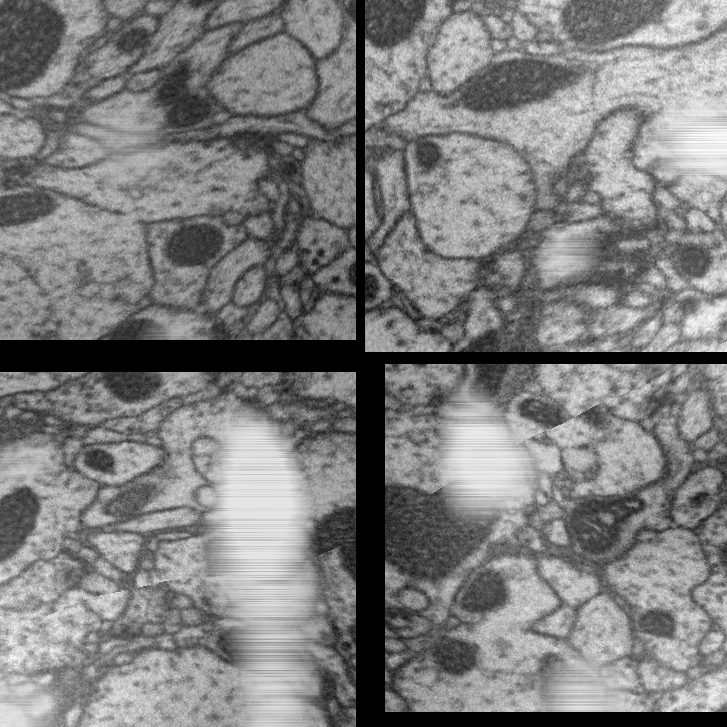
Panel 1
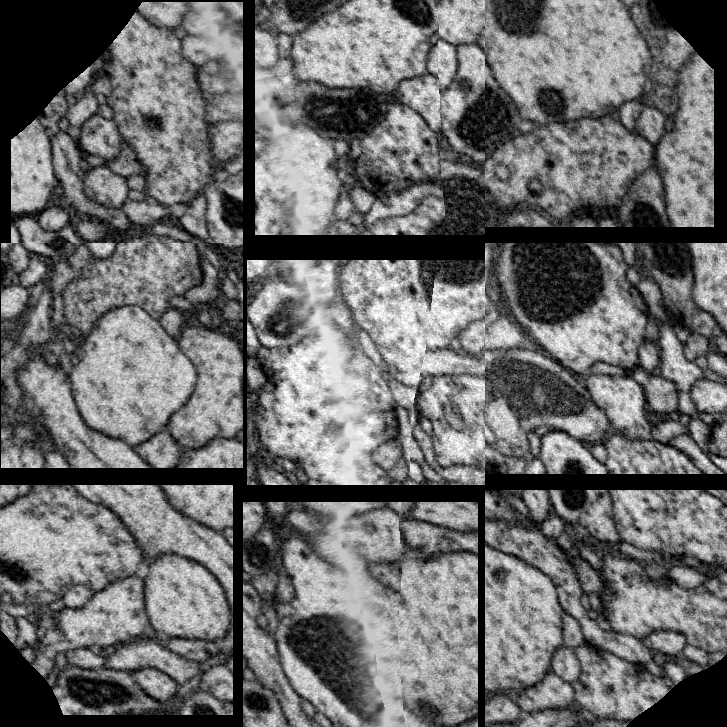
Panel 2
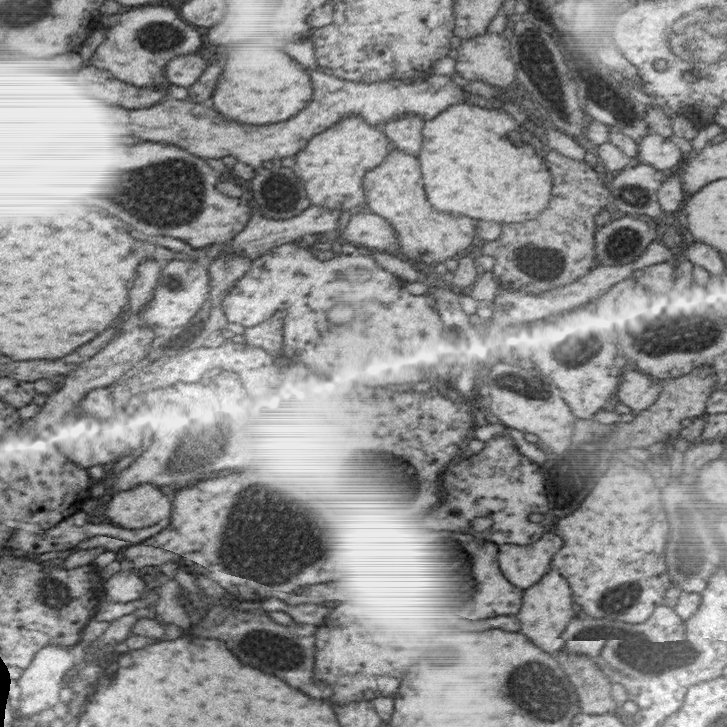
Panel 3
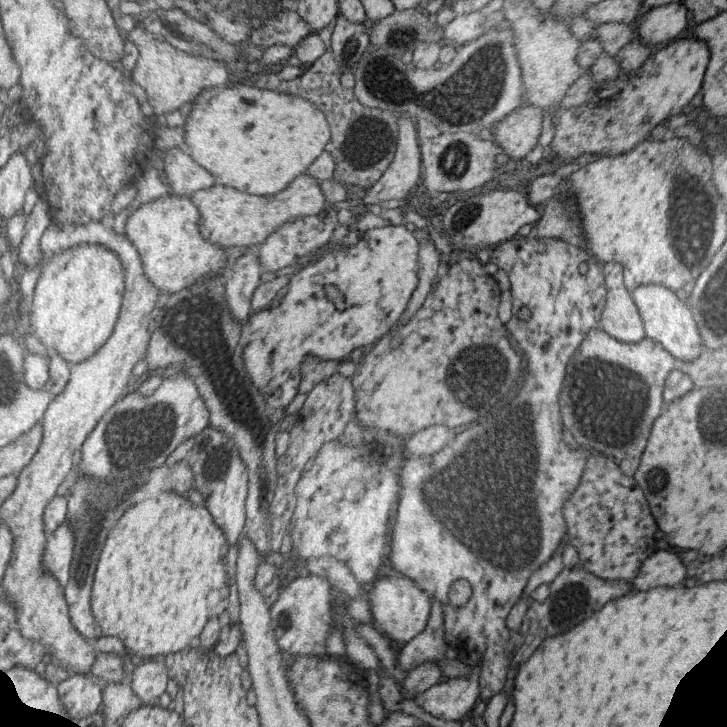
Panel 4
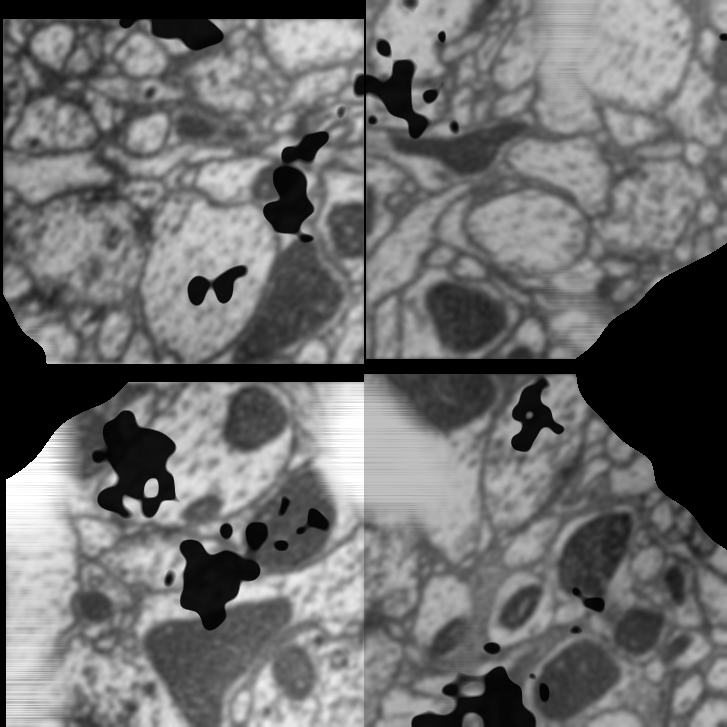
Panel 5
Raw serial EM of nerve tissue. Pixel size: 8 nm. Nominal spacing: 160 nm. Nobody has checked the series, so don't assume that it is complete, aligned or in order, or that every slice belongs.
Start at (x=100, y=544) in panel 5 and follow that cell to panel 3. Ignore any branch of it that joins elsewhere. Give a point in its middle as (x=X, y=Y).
(x=359, y=719)

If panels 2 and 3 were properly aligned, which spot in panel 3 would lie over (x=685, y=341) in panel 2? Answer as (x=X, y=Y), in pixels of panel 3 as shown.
(x=184, y=612)

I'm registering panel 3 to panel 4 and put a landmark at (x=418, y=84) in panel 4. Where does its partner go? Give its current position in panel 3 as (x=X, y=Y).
(x=629, y=281)

